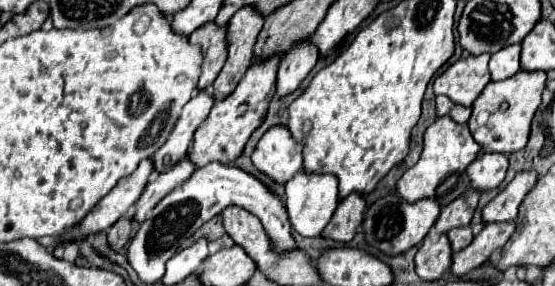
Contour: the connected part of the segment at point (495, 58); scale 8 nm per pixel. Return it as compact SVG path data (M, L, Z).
M509 45L491 55L491 61L489 61L491 81L509 79L521 69L519 67L519 51L521 51L521 45Z

